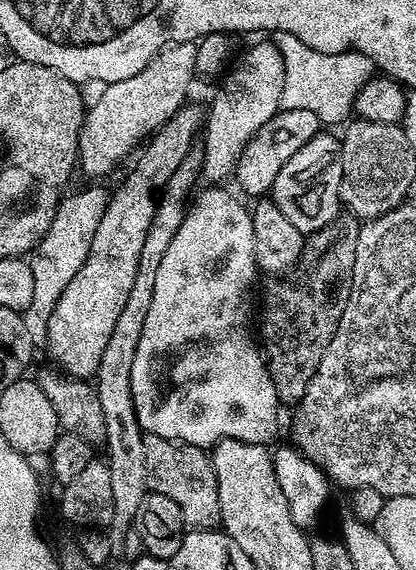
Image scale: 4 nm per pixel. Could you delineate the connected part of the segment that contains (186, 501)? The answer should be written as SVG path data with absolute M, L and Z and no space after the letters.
M144 435L145 478L150 491L165 494L172 502L177 502L184 525L191 530L215 530L221 525L221 498L217 496L217 474L213 474L210 455L204 449L192 444L181 444L160 436Z

